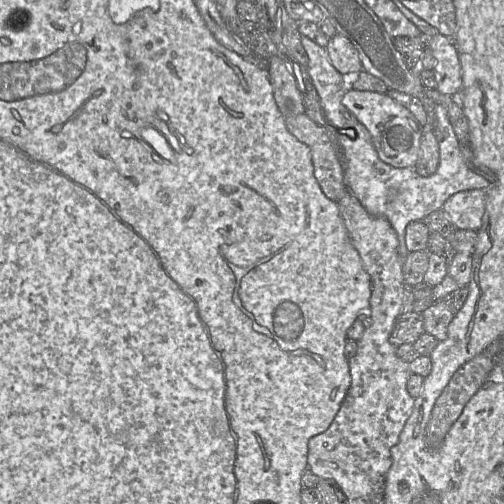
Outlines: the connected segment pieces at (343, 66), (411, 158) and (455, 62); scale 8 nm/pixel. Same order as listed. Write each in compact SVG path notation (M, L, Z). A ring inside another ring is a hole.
M337 33L330 38L326 50L332 65L343 75L345 83L352 87L352 82L363 70L356 48L348 38Z
M349 89L343 105L368 130L379 158L395 168L414 167L419 157L421 129L412 113L392 99L388 93Z
M442 34L428 37L428 47L436 59L433 69L437 91L454 95L462 89L462 72L459 54L453 40Z

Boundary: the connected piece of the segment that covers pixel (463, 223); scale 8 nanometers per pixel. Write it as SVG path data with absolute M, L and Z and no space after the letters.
M471 189L450 196L442 209L458 229L478 231L482 225L485 204L486 191Z

